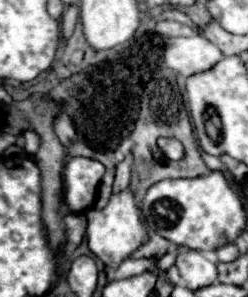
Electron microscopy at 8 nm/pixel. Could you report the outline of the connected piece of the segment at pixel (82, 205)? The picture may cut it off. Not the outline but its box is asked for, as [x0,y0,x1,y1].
[64,158,104,212]

